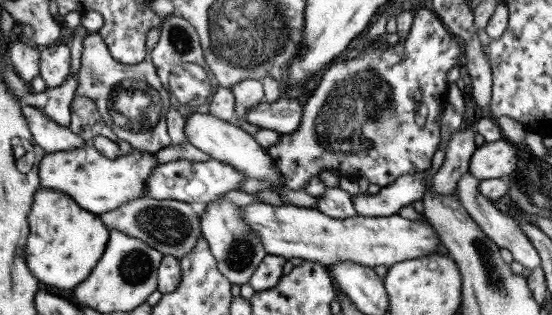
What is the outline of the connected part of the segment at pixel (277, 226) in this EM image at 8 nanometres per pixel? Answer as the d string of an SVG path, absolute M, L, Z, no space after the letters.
M261 202L243 206L240 216L259 236L266 254L281 256L286 260L299 257L326 267L345 260L373 268L441 252L440 239L426 219L409 221L397 214L365 217L357 213L353 217L335 219L317 208Z

